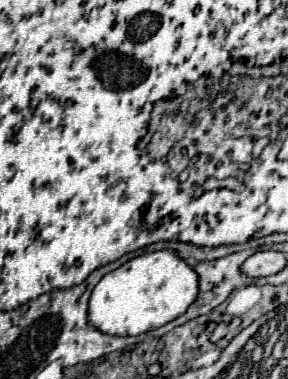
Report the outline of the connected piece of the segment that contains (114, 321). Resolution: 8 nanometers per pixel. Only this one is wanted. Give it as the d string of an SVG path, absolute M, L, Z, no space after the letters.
M172 250L140 254L106 274L92 290L88 322L112 336L138 336L178 318L196 300L196 272Z

